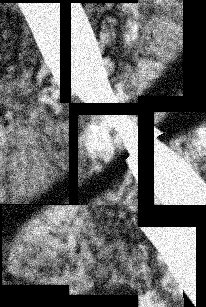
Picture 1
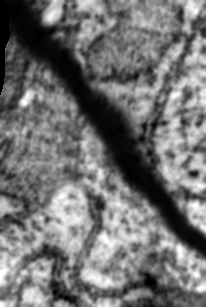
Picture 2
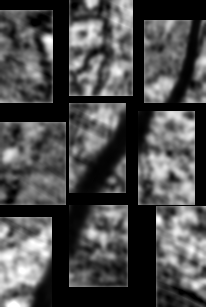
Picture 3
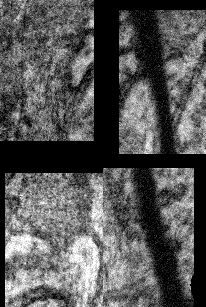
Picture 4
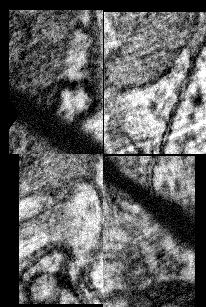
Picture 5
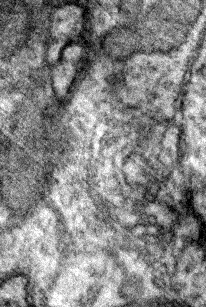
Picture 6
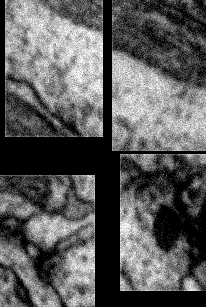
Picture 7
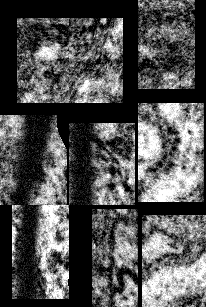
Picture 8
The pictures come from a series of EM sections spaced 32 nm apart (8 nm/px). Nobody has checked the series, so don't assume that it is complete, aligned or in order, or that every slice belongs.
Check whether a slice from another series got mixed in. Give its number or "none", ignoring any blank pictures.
7

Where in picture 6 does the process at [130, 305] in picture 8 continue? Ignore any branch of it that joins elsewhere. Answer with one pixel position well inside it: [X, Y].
[63, 74]

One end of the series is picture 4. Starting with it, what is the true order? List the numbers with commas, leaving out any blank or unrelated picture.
4, 5, 8, 2, 1, 6, 3

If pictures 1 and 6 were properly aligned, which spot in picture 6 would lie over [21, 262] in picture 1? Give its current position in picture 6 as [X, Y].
[64, 297]

